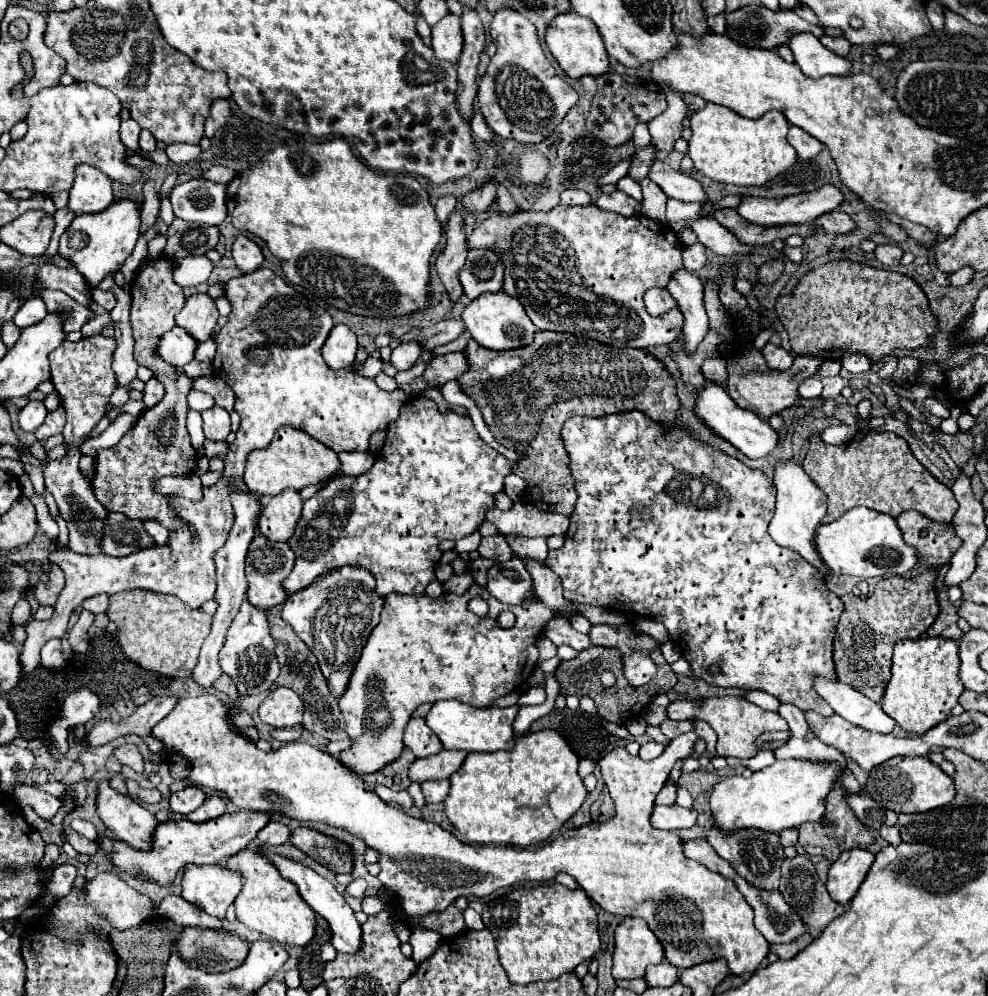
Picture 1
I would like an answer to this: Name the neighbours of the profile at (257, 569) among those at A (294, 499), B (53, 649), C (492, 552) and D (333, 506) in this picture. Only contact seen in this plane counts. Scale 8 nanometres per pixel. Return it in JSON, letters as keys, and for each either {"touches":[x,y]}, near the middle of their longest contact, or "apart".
{"A":{"touches":[271,538]},"B":"apart","C":"apart","D":{"touches":[291,570]}}

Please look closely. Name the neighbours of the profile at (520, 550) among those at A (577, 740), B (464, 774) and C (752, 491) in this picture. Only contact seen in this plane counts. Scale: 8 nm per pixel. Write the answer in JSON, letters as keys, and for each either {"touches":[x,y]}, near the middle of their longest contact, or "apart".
{"A":"apart","B":"apart","C":{"touches":[546,557]}}

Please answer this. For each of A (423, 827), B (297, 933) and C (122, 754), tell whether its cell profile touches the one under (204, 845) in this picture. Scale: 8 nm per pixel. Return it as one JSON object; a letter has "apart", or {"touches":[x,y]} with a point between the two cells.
{"A":{"touches":[255,810]},"B":{"touches":[235,854]},"C":"apart"}

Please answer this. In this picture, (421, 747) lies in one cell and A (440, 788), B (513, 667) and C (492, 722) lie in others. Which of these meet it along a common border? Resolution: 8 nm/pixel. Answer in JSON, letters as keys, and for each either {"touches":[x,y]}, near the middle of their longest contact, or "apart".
{"A":"apart","B":{"touches":[403,733]},"C":{"touches":[434,732]}}

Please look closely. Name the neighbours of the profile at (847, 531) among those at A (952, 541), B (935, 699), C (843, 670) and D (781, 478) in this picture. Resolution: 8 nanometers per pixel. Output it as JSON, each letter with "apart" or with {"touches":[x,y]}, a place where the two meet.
{"A":{"touches":[905,542]},"B":"apart","C":{"touches":[892,575]},"D":{"touches":[817,552]}}

